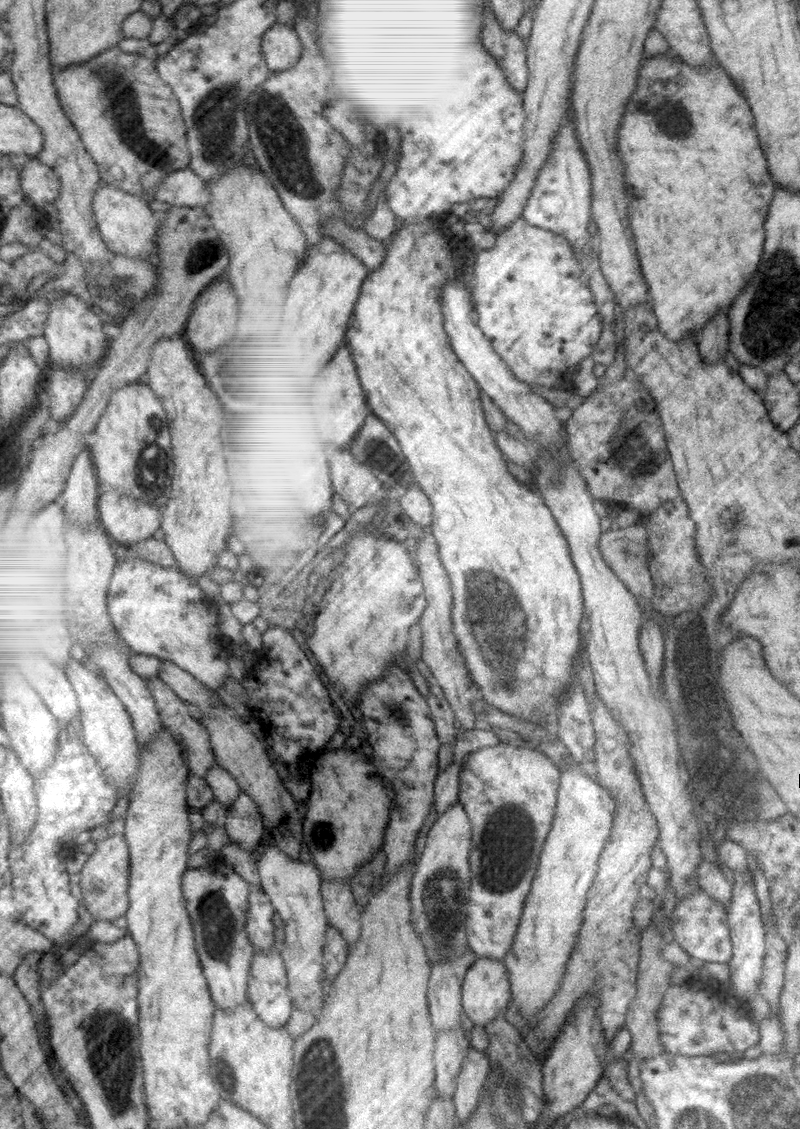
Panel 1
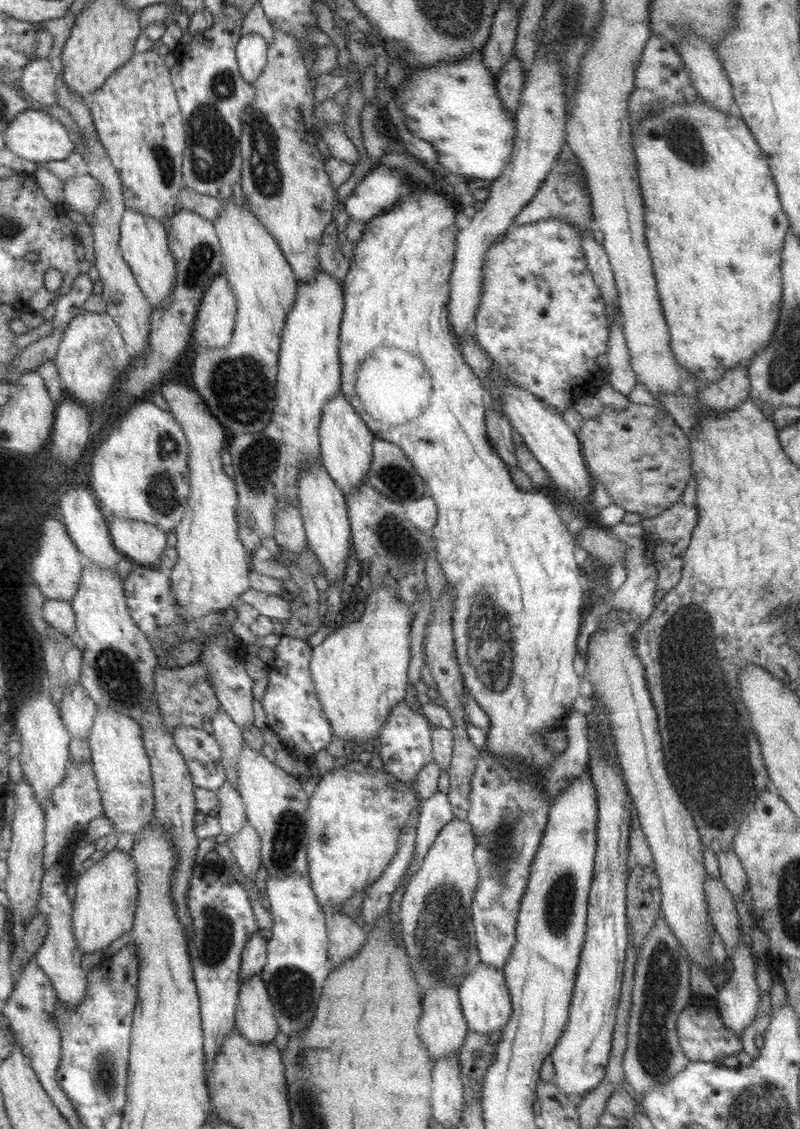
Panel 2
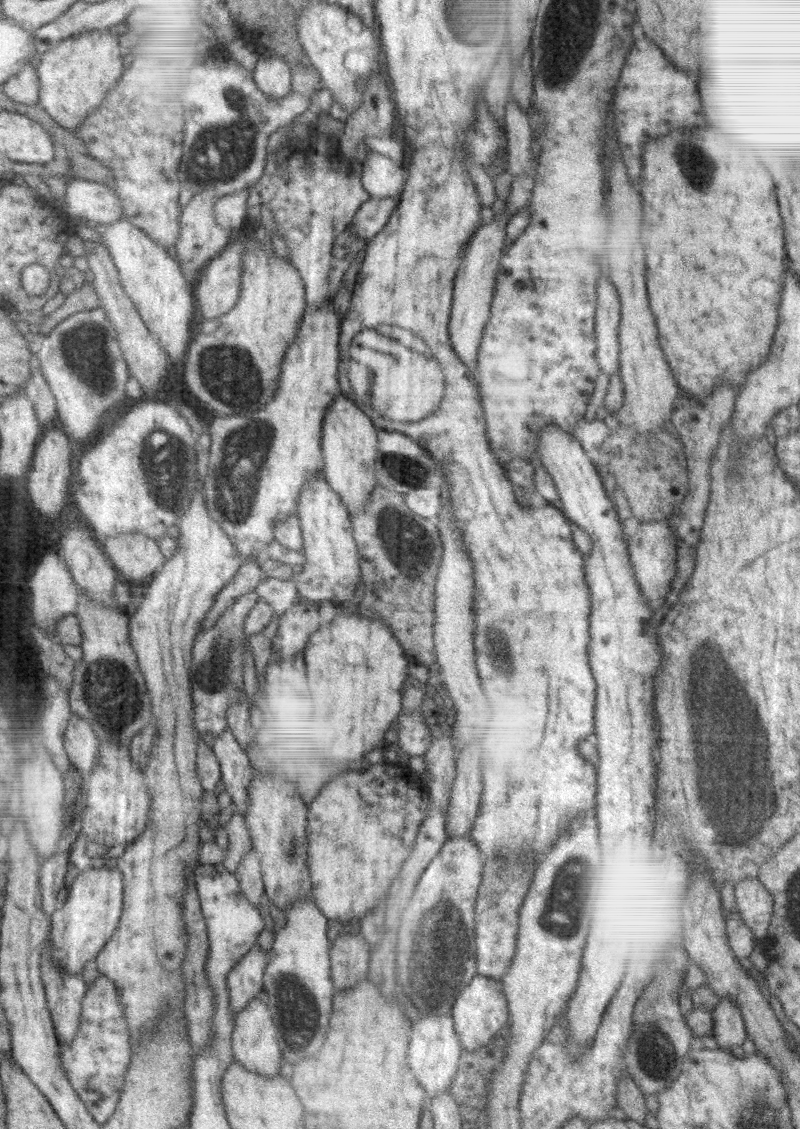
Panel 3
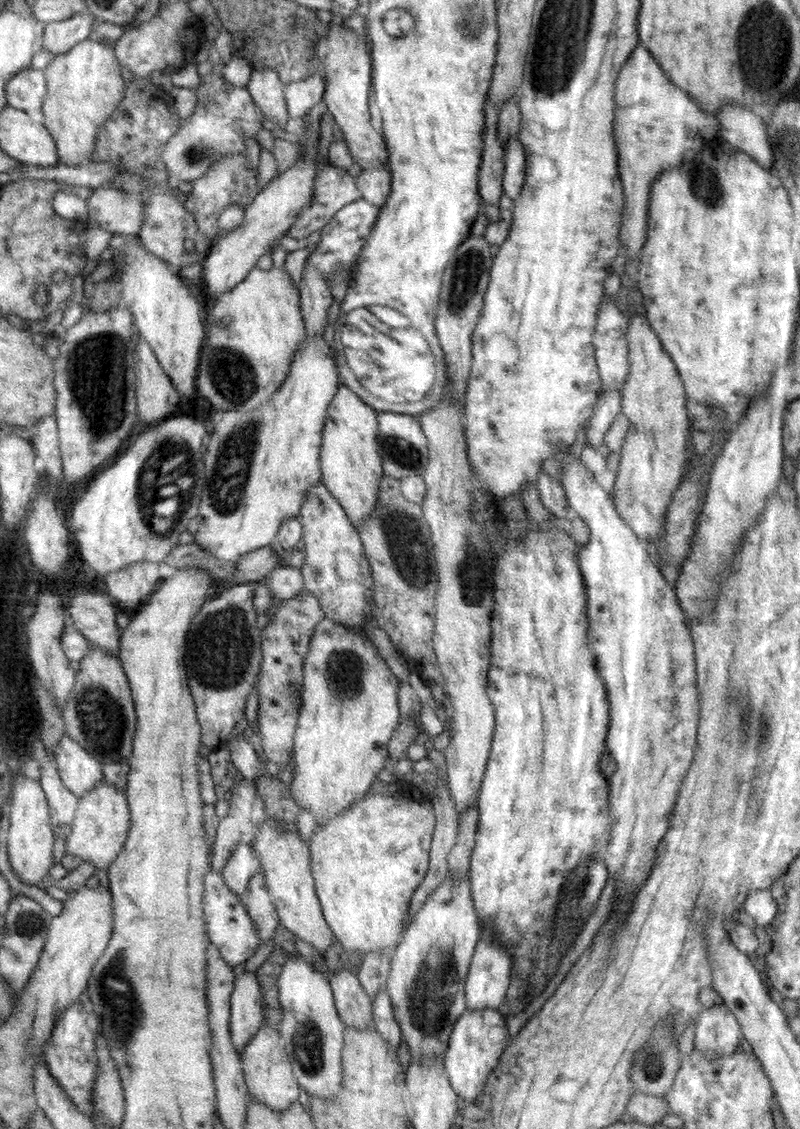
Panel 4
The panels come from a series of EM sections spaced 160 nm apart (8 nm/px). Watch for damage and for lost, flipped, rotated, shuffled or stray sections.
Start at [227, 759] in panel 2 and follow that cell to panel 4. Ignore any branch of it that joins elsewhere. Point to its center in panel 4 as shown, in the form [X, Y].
[239, 827]

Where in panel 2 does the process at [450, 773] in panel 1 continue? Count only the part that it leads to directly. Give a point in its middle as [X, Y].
[435, 813]

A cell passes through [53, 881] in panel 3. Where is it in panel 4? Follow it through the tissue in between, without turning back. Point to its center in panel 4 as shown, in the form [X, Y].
[100, 831]

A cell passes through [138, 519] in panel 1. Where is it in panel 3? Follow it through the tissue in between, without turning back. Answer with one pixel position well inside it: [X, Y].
[138, 558]

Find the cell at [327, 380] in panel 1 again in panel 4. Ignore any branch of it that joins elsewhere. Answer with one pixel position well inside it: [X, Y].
[351, 465]

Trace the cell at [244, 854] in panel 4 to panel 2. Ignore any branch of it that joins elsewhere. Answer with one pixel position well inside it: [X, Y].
[231, 809]

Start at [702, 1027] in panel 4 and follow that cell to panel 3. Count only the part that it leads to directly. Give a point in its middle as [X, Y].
[728, 1030]

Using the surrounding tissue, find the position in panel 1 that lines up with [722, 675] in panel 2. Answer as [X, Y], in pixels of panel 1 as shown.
[734, 696]

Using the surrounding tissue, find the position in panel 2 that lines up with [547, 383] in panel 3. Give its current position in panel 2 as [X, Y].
[546, 381]

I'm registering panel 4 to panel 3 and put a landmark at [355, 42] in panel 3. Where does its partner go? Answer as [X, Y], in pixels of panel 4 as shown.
[350, 42]

